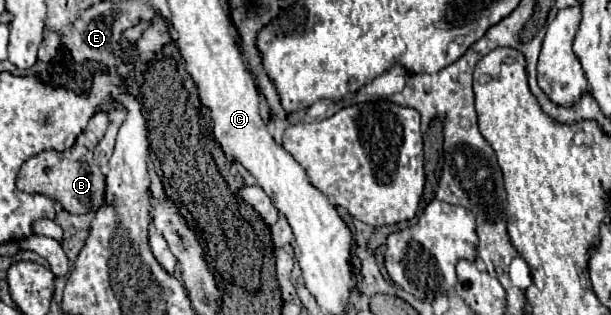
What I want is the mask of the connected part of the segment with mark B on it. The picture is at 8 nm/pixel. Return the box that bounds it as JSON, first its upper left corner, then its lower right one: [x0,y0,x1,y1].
[16,112,108,214]

